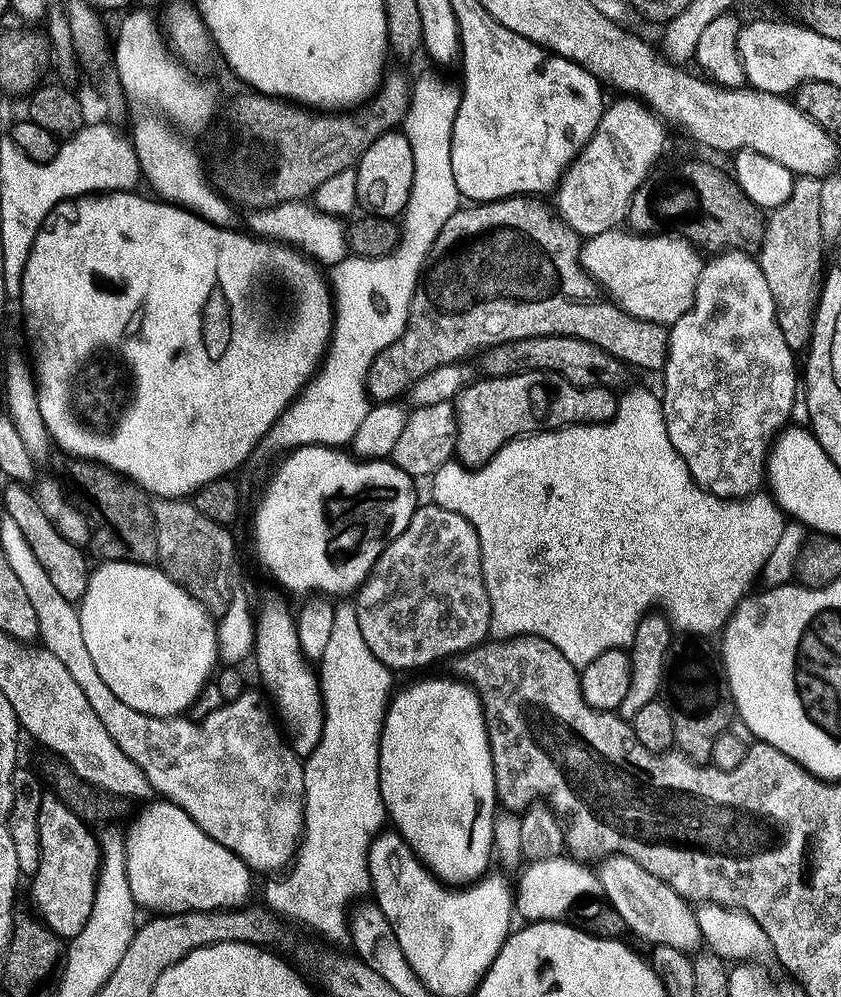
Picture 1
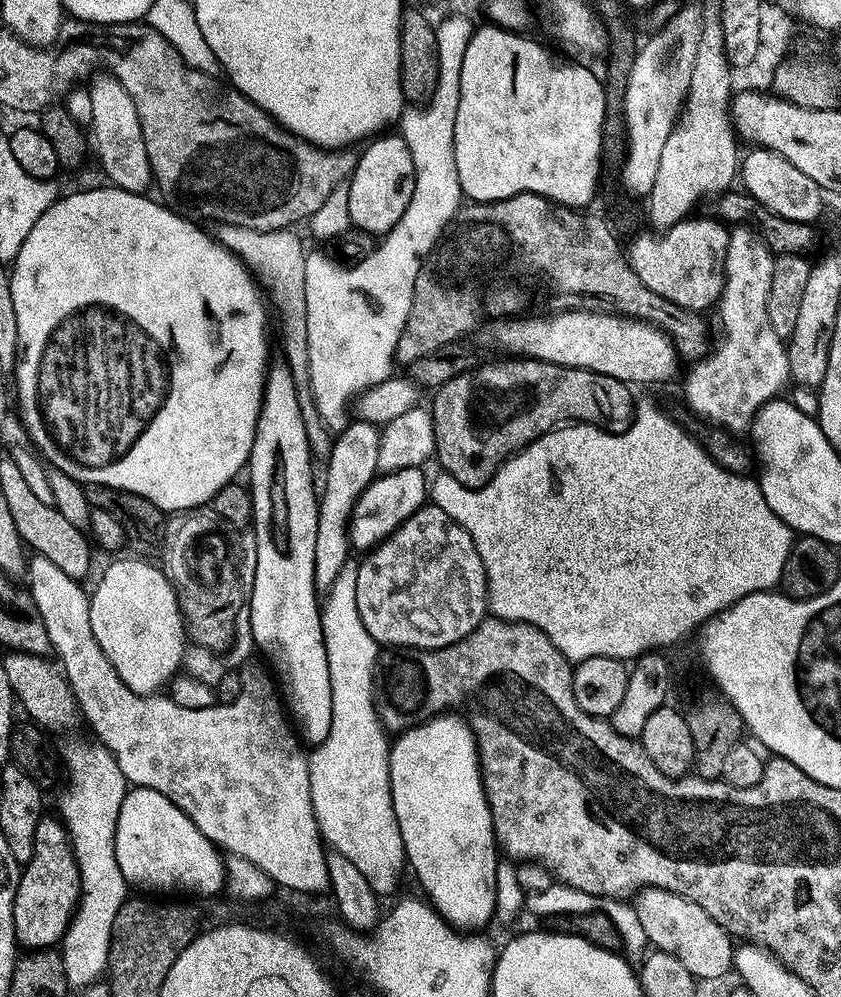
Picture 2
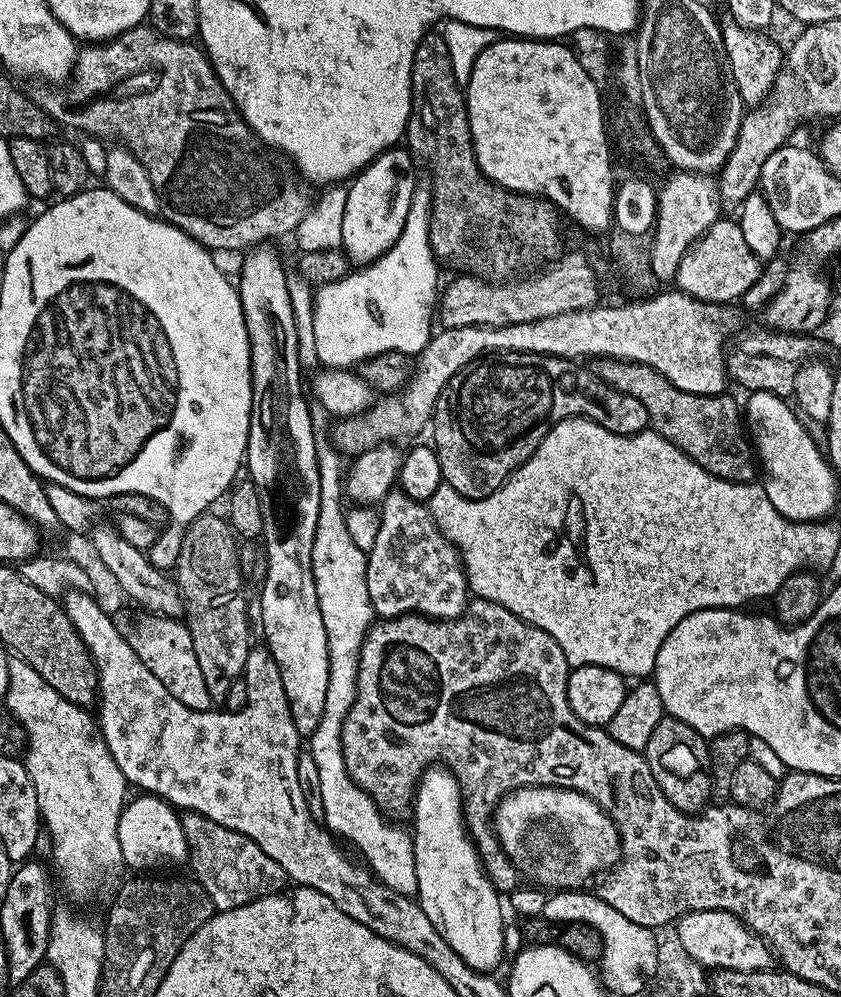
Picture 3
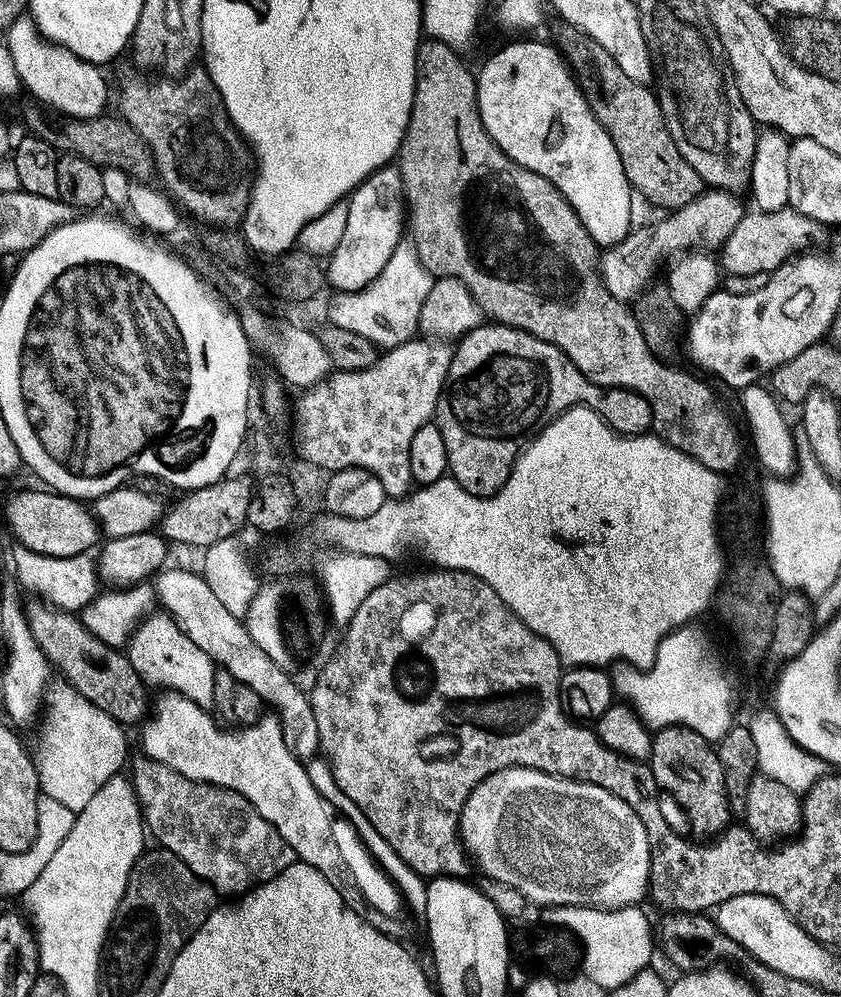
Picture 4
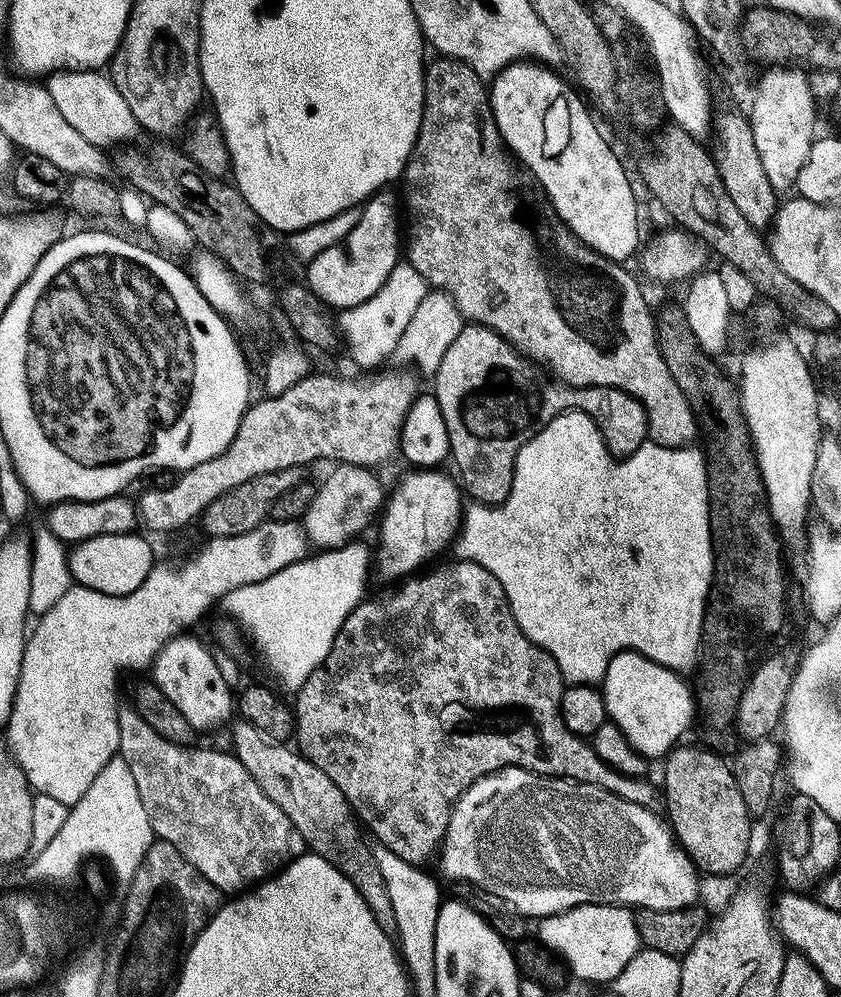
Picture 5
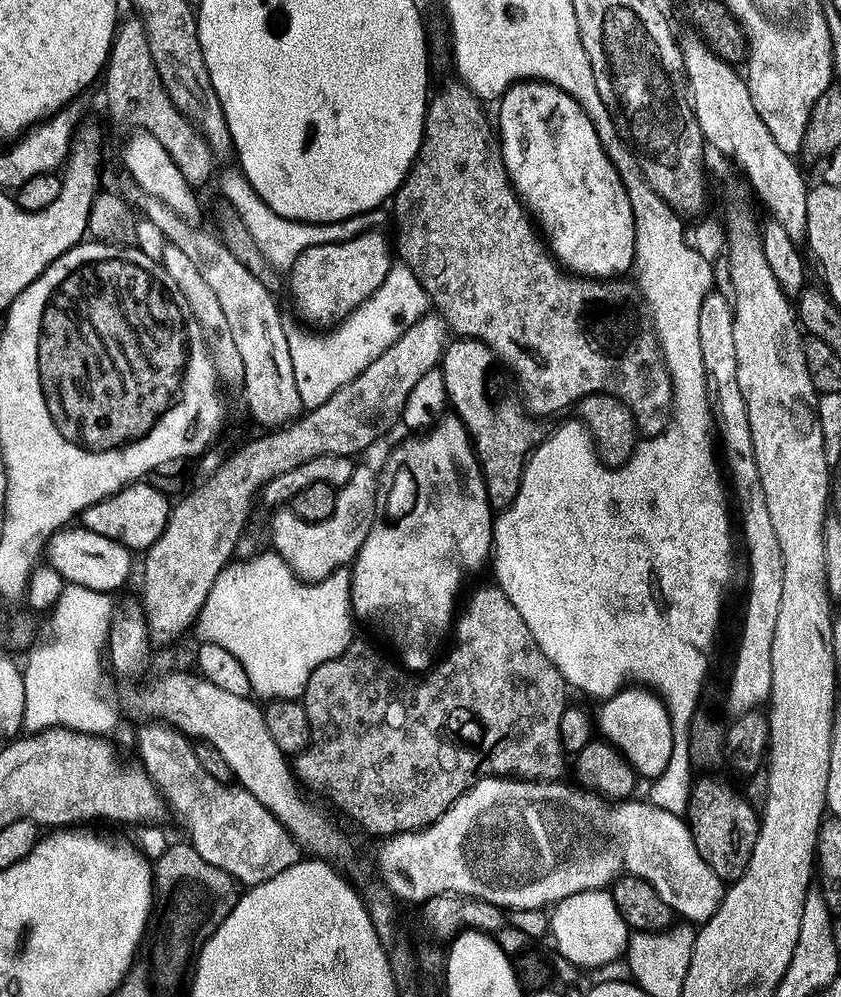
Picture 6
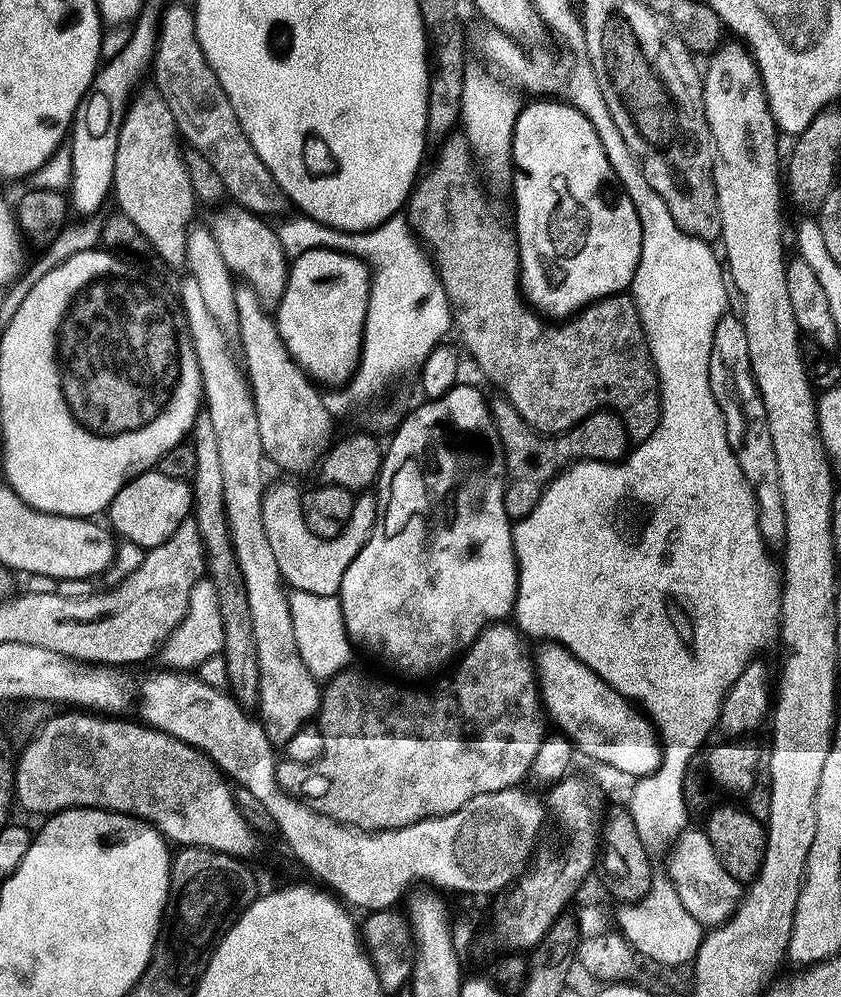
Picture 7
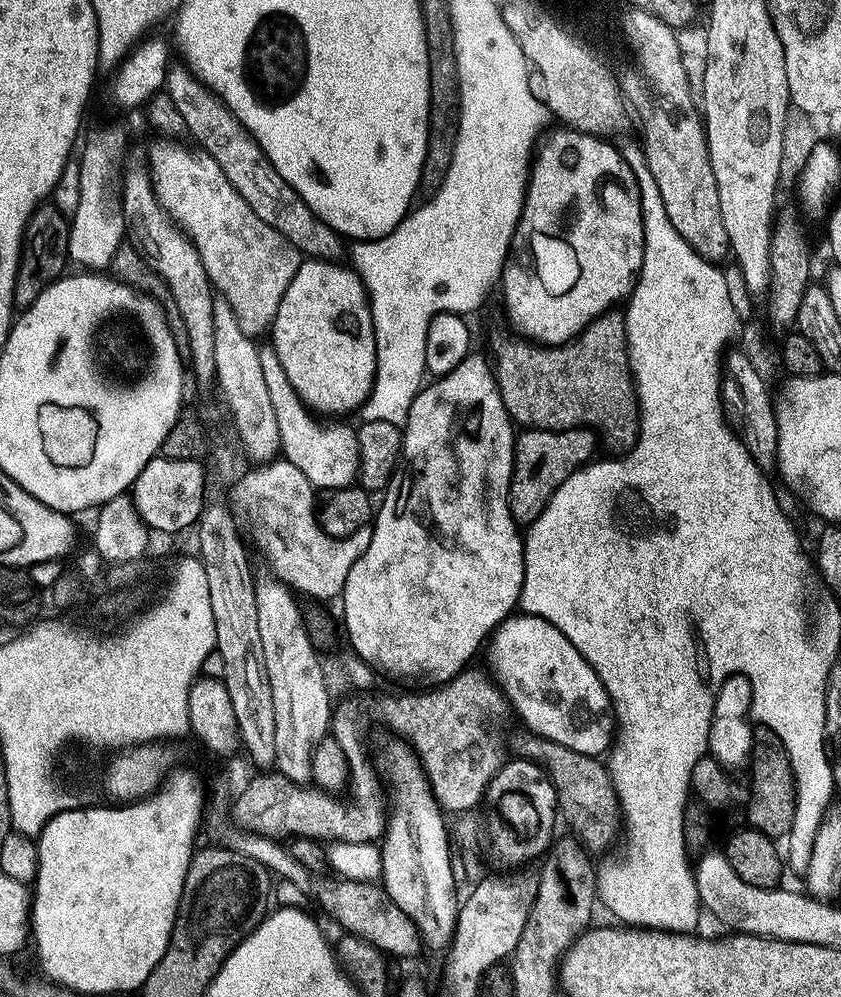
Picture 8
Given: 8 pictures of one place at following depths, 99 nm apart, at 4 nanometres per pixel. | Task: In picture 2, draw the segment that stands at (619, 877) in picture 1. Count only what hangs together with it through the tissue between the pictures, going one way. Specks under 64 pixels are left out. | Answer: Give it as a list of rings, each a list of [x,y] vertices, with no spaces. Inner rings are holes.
[[[644,888],[635,897],[634,907],[638,922],[642,922],[642,930],[646,930],[648,935],[649,945],[678,958],[696,980],[717,977],[733,967],[733,937],[725,928],[718,926],[702,906],[661,888]]]

